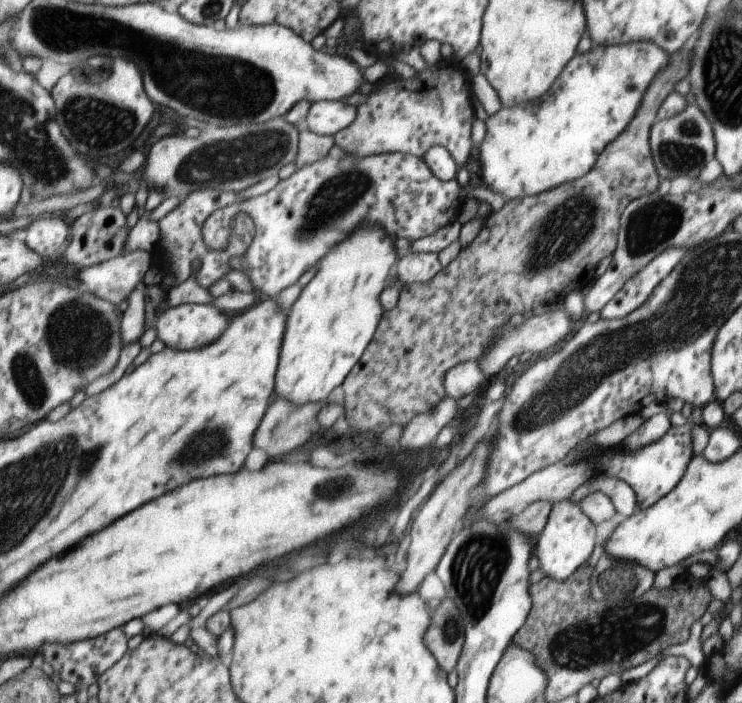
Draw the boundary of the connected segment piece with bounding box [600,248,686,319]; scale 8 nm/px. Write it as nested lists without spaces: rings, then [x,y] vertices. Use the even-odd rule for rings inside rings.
[[[670,248],[656,256],[602,308],[601,319],[620,319],[640,309],[660,282],[681,262],[685,252],[684,248]]]

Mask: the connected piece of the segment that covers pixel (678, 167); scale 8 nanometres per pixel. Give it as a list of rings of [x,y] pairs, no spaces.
[[[696,103],[690,104],[681,114],[665,120],[656,120],[649,134],[653,162],[661,180],[688,176],[696,179],[704,166],[716,158],[716,131],[712,121]]]

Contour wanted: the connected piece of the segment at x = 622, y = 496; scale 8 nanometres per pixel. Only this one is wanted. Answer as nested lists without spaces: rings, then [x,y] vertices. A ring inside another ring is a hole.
[[[600,476],[591,477],[585,484],[582,484],[572,495],[569,501],[580,503],[589,493],[600,492],[606,494],[614,504],[616,511],[624,516],[630,517],[636,512],[637,502],[636,494],[626,483],[616,478]]]

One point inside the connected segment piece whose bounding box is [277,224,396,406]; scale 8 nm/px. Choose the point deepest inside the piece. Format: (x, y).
(330, 325)

